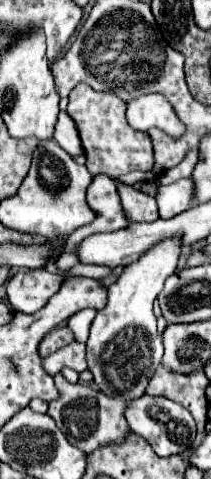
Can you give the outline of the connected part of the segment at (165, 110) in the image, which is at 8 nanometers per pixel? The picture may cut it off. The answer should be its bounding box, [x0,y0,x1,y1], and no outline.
[127,93,185,139]

